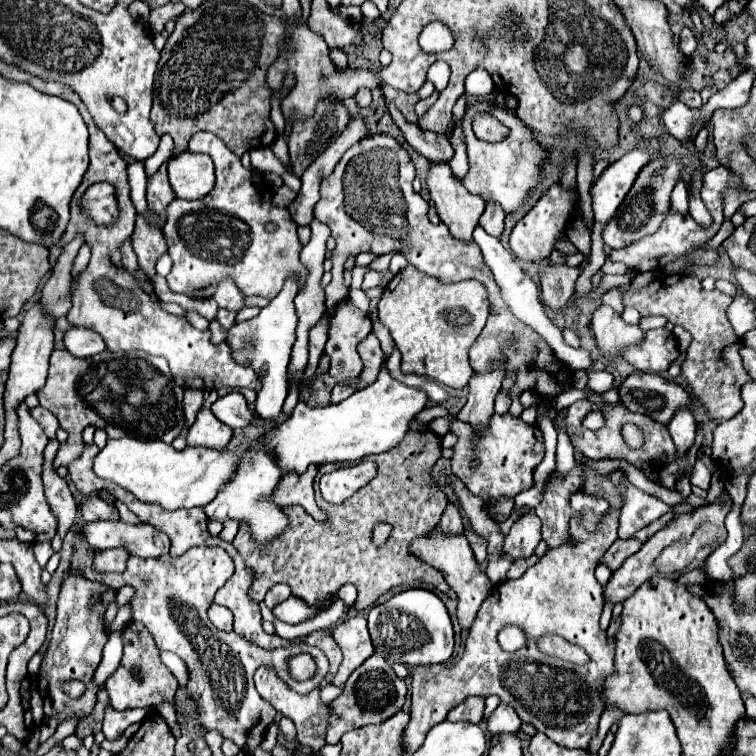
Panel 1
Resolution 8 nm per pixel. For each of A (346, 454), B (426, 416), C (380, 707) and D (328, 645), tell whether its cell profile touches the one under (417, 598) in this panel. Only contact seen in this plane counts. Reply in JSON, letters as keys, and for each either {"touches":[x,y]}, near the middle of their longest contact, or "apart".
{"A":"apart","B":"apart","C":{"touches":[383,657]},"D":"apart"}

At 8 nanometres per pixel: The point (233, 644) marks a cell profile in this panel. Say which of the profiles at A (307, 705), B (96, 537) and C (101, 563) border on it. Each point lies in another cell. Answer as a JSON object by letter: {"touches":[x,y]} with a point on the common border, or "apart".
{"A":{"touches":[258,691]},"B":{"touches":[149,557]},"C":{"touches":[108,571]}}

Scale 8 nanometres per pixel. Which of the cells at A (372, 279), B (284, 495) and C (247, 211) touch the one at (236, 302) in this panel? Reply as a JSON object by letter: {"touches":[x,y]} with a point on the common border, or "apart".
{"A":"apart","B":"apart","C":{"touches":[234,282]}}

